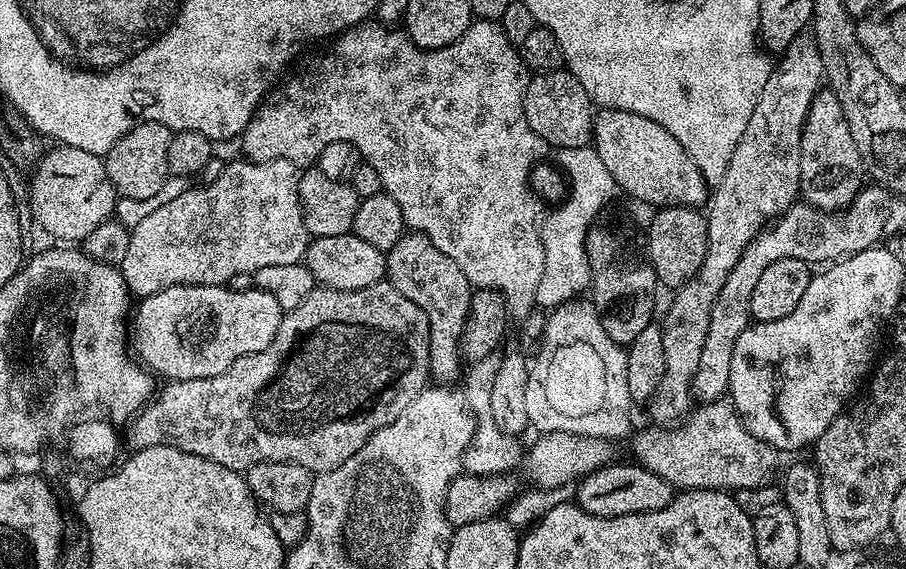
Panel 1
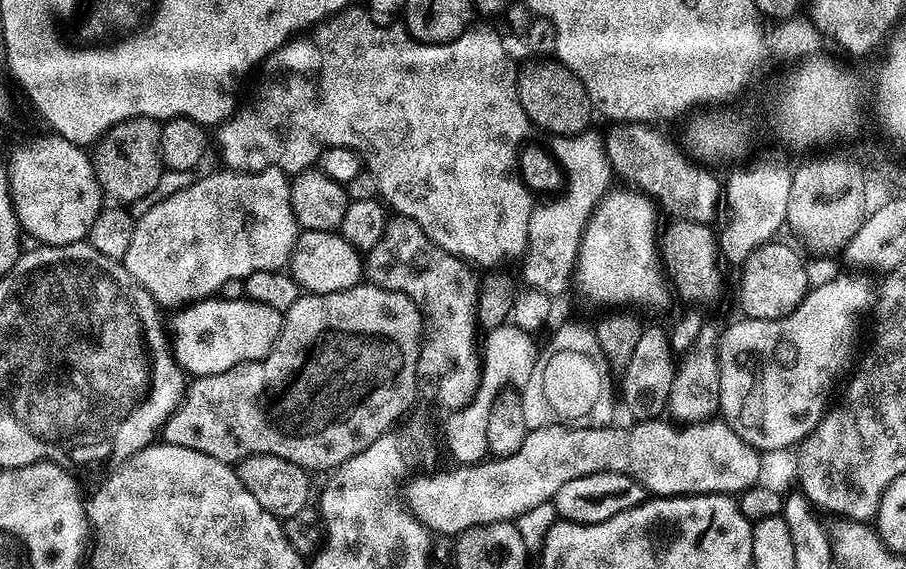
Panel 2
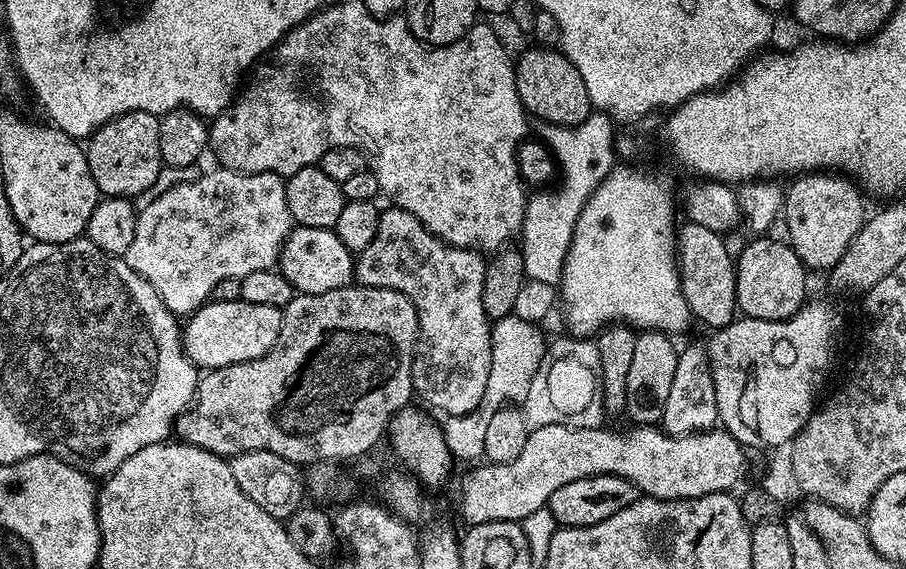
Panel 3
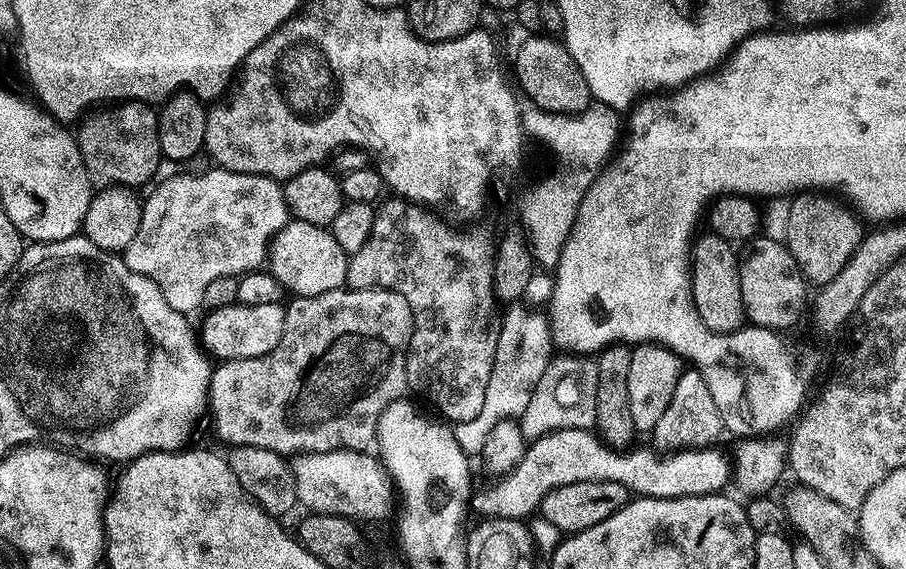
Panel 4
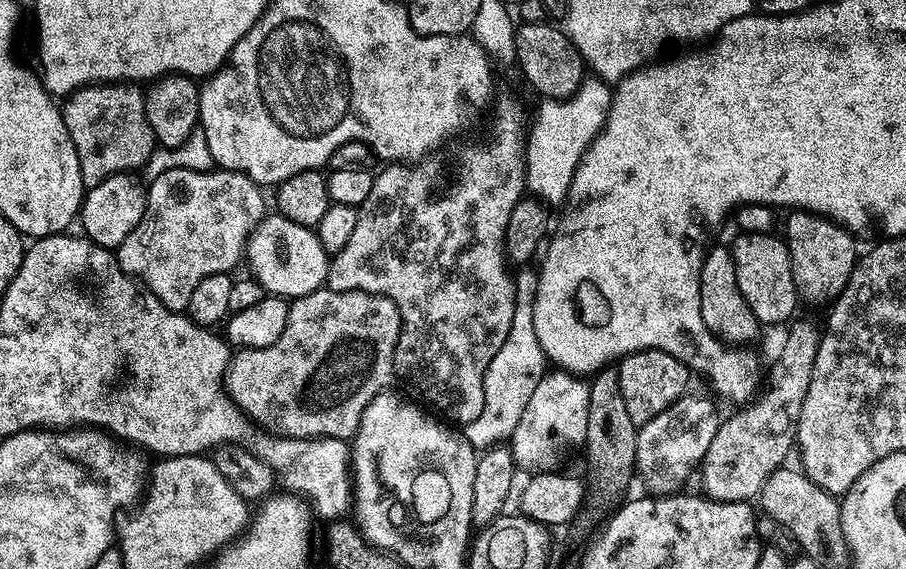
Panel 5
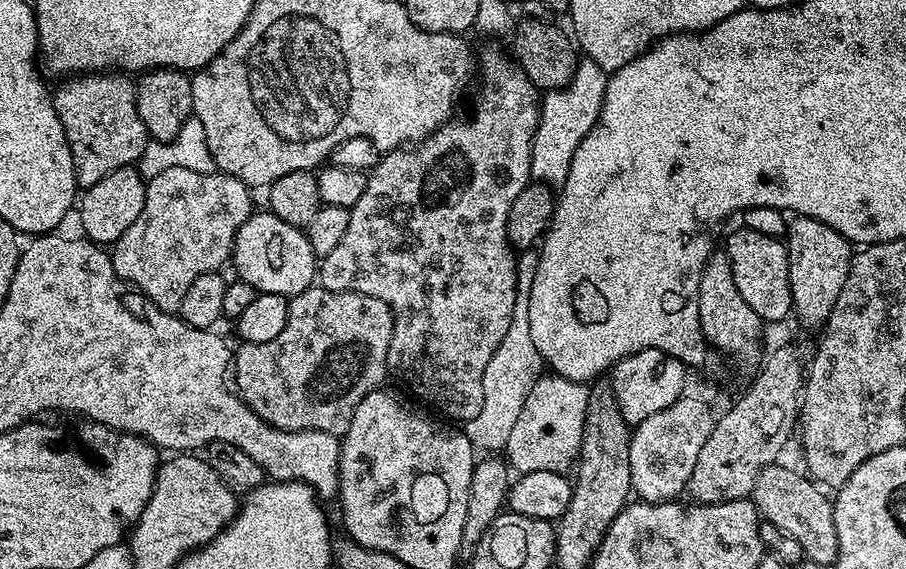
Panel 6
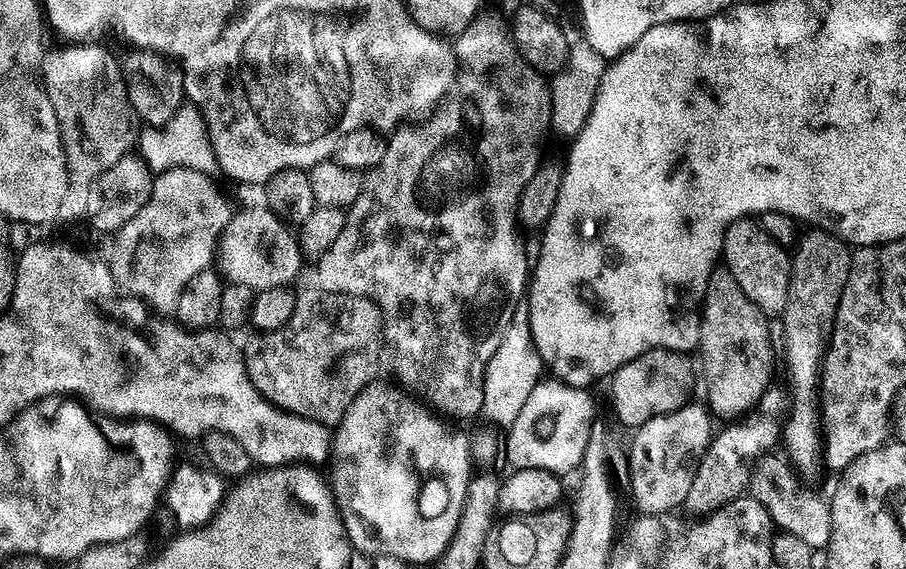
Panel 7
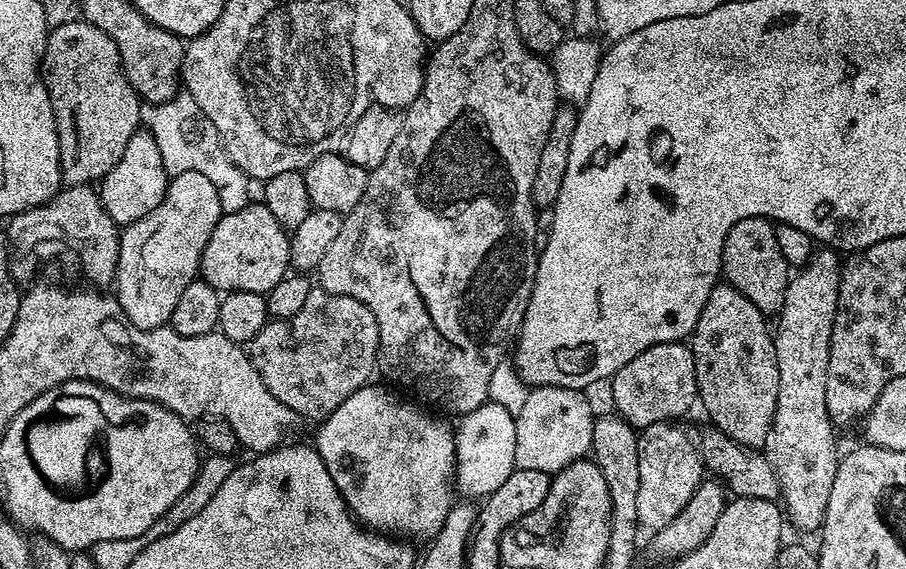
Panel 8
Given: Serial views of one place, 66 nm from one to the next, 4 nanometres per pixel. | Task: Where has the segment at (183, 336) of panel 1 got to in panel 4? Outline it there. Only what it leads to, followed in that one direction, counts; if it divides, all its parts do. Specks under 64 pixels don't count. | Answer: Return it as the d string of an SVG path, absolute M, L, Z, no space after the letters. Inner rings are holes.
M234 303L225 308L219 308L205 315L204 325L198 328L198 339L209 357L220 362L265 356L267 352L274 350L274 346L278 346L278 342L282 342L284 310L283 303L266 306Z

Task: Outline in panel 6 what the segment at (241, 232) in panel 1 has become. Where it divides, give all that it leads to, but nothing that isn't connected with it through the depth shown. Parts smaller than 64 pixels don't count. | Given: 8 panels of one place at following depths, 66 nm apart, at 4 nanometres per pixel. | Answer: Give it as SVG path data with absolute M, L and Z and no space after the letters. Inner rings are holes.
M172 168L162 170L146 184L142 214L111 249L114 270L125 285L143 294L164 312L179 313L182 298L200 274L223 269L229 263L236 231L252 215L249 185L233 176L196 173Z

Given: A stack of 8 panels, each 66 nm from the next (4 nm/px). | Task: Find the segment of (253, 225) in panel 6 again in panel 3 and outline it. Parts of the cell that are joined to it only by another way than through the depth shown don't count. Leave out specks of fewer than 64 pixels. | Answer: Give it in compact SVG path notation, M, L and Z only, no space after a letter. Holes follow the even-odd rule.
M293 227L284 245L280 247L278 270L291 282L293 289L300 294L322 294L326 290L347 288L354 280L354 253L338 238L338 234L331 228L301 228Z

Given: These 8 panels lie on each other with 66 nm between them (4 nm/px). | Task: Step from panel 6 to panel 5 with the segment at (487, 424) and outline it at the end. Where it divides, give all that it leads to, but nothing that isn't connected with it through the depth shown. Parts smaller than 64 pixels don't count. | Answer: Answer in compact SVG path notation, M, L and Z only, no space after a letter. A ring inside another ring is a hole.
M521 267L514 276L515 288L515 308L510 322L510 332L506 334L506 340L502 342L502 346L498 350L498 354L494 354L494 358L490 362L490 366L484 375L484 405L482 406L482 414L478 414L478 418L474 418L474 422L463 425L462 435L469 444L479 445L479 440L488 440L484 442L504 442L511 437L512 431L518 426L518 418L522 418L522 410L526 410L526 402L530 402L530 394L534 394L534 386L538 386L538 382L542 382L542 378L546 374L546 357L542 346L538 342L538 334L534 334L534 316L533 302L536 301L537 278L539 273L531 267Z

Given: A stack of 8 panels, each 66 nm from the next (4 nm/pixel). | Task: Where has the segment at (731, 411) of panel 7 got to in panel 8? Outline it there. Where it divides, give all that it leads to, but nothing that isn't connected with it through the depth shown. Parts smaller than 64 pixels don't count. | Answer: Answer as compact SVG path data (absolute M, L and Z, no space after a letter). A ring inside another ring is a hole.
M727 282L717 283L716 288L710 294L710 298L706 302L706 306L702 310L702 314L696 323L696 329L693 330L690 337L690 347L692 349L692 370L694 373L694 388L698 393L698 400L704 403L704 408L708 411L708 416L715 427L721 428L722 431L731 440L738 444L743 444L749 450L760 450L767 445L772 434L772 419L774 418L774 410L778 402L778 358L776 357L776 342L773 333L770 331L770 324L767 324L765 313L758 310L758 306L754 306L754 302L750 302L750 298L746 298L746 294L742 294L735 286Z

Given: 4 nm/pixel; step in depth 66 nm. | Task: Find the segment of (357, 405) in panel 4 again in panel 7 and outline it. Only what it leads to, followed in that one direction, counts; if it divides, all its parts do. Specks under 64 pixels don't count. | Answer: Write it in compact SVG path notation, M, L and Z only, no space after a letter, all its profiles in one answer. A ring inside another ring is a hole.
M309 286L304 293L301 291L297 295L290 322L273 332L252 334L248 345L243 345L242 355L250 382L254 382L257 390L277 408L325 426L335 426L340 423L356 395L377 379L376 371L380 364L382 368L383 335L384 319L380 317L373 300Z

